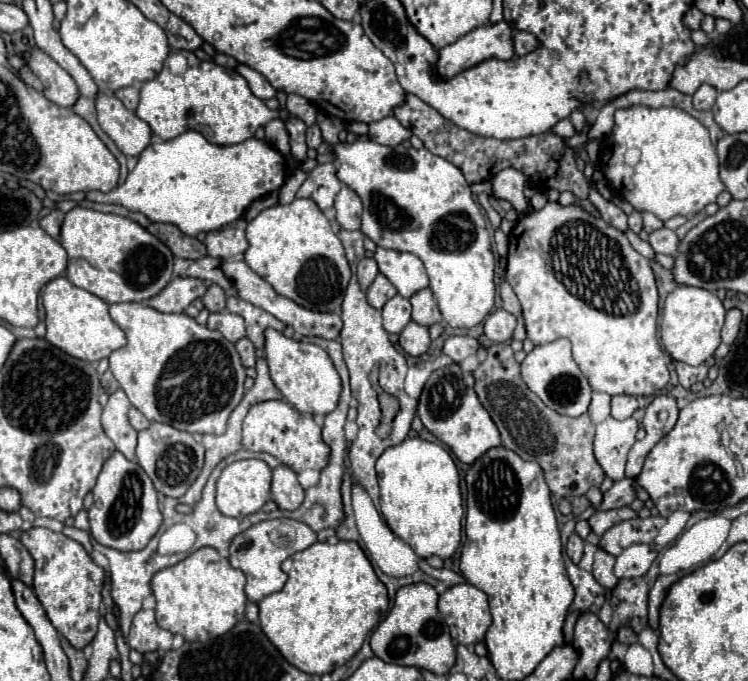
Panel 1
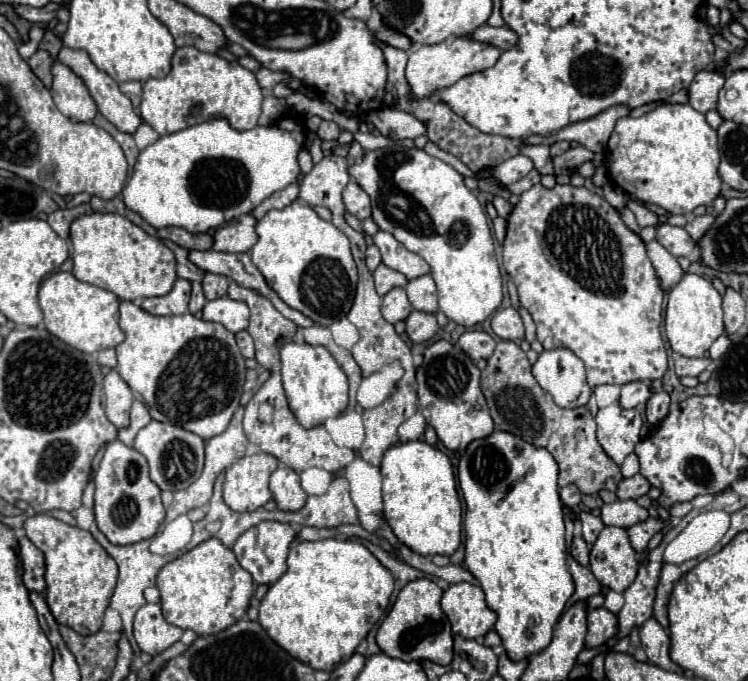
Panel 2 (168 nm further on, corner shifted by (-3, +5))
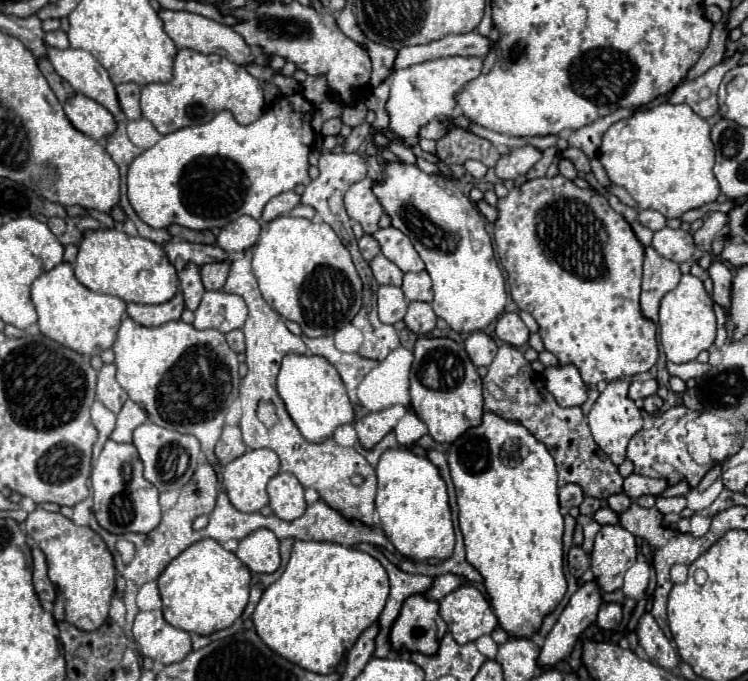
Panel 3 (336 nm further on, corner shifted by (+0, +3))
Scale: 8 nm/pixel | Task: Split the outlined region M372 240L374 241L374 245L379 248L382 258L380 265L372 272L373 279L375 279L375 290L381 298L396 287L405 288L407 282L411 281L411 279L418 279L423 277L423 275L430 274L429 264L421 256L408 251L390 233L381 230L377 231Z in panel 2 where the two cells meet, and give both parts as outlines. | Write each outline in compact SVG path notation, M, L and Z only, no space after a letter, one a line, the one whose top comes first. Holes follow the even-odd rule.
M377 231L373 239L374 245L379 248L382 263L402 275L408 281L430 274L429 264L421 256L408 251L393 235L386 231Z
M382 262L373 270L372 275L375 279L375 290L381 298L396 287L405 288L407 286L408 279L405 275L386 267Z

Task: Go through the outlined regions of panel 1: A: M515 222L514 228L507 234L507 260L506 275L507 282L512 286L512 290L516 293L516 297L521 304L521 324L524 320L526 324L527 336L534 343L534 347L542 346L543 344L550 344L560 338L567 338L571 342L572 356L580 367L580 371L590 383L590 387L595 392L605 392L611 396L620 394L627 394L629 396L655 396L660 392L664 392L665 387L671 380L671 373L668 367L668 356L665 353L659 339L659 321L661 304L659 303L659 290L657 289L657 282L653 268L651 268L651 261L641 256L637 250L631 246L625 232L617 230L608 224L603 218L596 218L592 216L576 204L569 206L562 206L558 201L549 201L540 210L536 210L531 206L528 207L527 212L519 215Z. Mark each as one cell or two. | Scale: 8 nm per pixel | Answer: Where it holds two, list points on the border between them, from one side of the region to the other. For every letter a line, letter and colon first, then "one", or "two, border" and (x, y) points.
A: one

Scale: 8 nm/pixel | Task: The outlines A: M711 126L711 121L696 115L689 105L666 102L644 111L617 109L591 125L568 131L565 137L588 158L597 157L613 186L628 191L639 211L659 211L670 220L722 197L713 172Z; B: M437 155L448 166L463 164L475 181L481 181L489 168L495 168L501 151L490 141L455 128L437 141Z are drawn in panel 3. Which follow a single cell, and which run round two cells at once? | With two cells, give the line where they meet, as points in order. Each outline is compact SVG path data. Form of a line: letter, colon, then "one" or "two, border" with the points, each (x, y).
A: two, border (636, 109), (631, 115), (616, 120), (603, 133), (596, 152), (597, 156)
B: two, border (462, 163), (468, 158), (475, 158), (488, 168)

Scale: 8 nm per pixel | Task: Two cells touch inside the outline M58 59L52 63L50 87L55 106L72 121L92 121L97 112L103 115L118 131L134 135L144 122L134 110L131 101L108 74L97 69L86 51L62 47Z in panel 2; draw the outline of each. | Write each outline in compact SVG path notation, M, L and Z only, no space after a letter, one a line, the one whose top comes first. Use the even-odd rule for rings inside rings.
M62 47L58 55L57 60L60 63L64 63L67 67L73 69L73 72L85 81L85 85L87 85L87 89L89 89L89 93L93 97L93 101L95 101L99 114L103 115L118 131L134 135L144 121L142 121L140 114L134 110L129 97L121 91L119 84L108 74L97 69L96 65L89 59L86 51Z
M59 60L52 63L50 70L50 92L57 109L72 121L92 121L98 109L85 81Z

